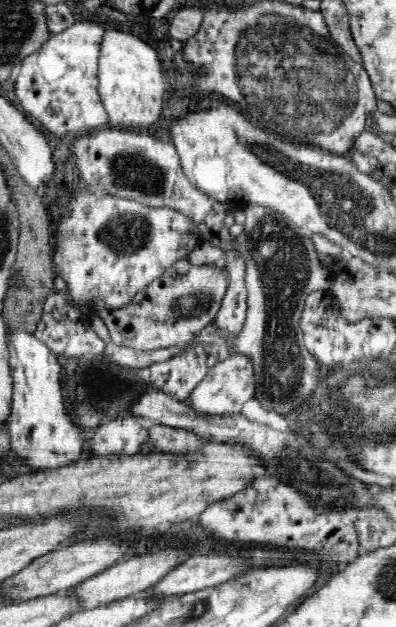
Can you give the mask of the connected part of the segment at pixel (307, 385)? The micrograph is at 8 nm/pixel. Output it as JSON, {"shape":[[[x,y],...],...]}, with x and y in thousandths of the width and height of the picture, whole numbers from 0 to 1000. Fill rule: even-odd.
{"shape":[[[624,327],[616,333],[621,349],[616,367],[596,376],[601,407],[616,410],[621,440],[616,450],[624,469],[624,504],[614,526],[578,549],[578,565],[624,568],[641,589],[644,624],[639,635],[657,641],[674,660],[710,660],[715,667],[747,651],[758,651],[788,632],[803,616],[803,606],[818,589],[788,568],[765,544],[765,530],[758,525],[758,506],[768,494],[773,474],[793,464],[833,461],[846,443],[831,440],[831,431],[811,418],[788,388],[783,372],[770,370],[732,349],[652,327]]]}

